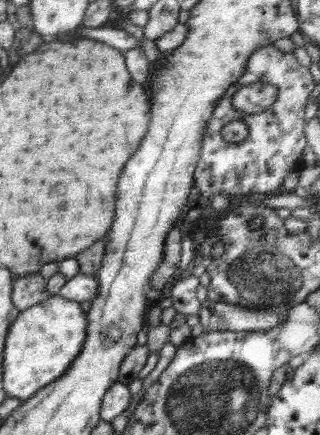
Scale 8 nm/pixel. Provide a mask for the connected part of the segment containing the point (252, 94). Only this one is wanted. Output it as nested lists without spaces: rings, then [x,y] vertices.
[[[263,83],[244,85],[235,92],[233,103],[239,112],[258,114],[271,108],[278,96],[277,86]]]

